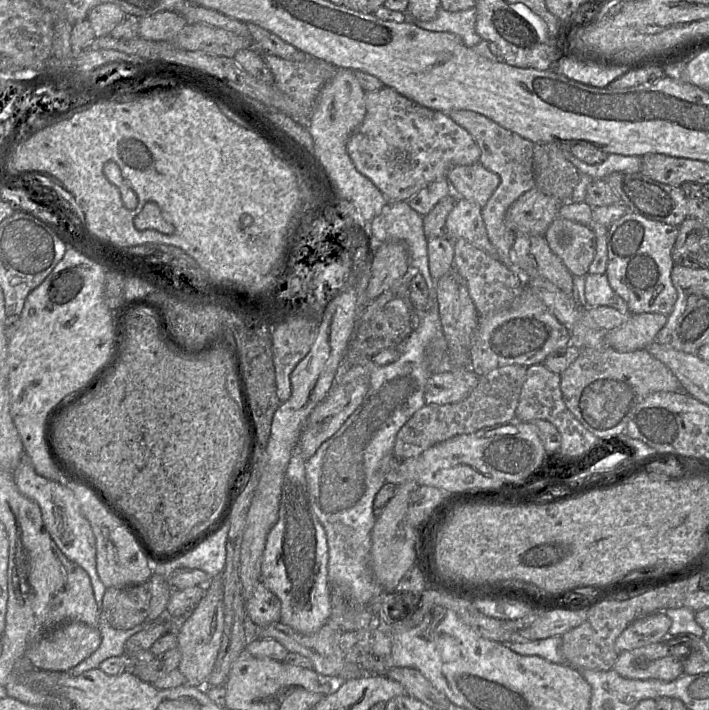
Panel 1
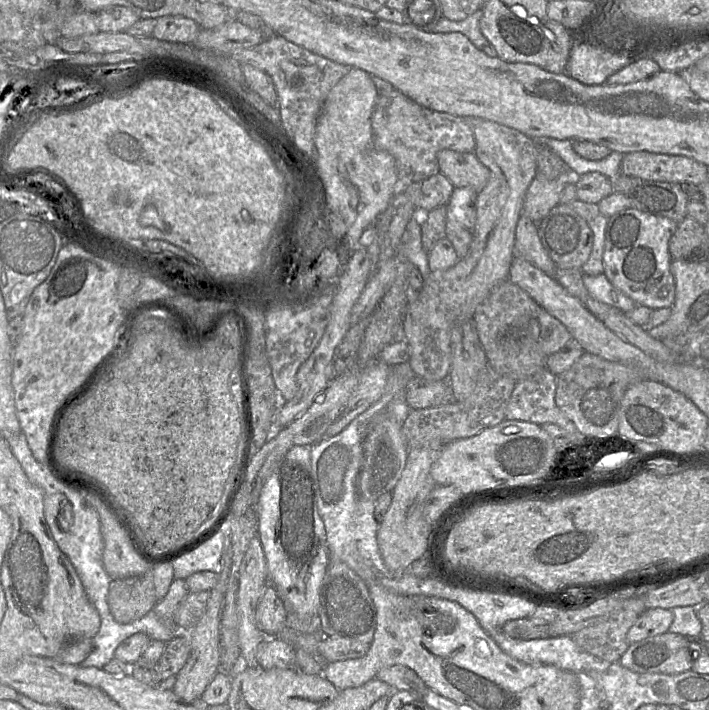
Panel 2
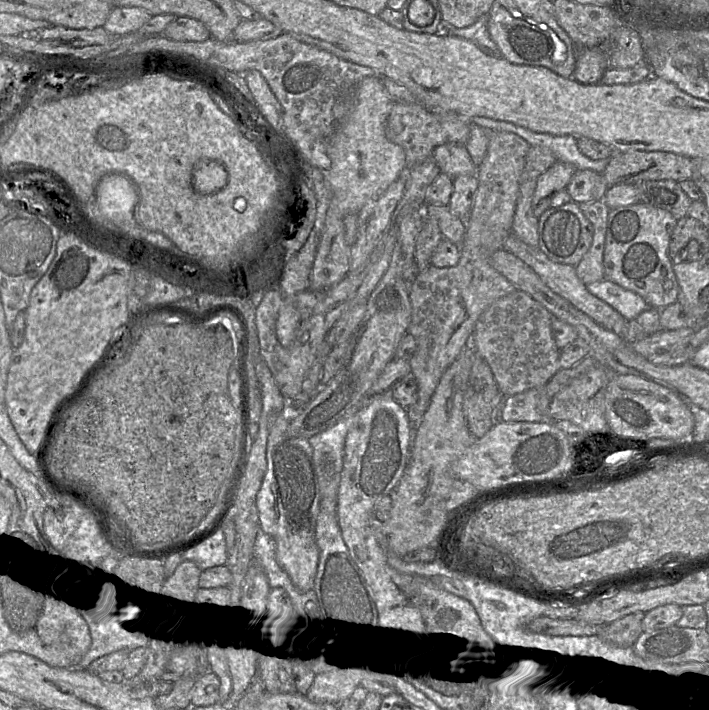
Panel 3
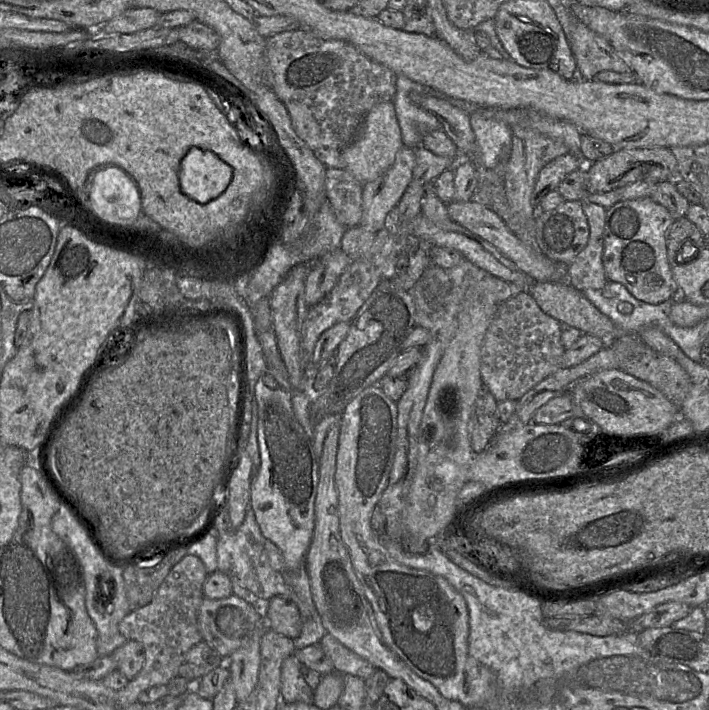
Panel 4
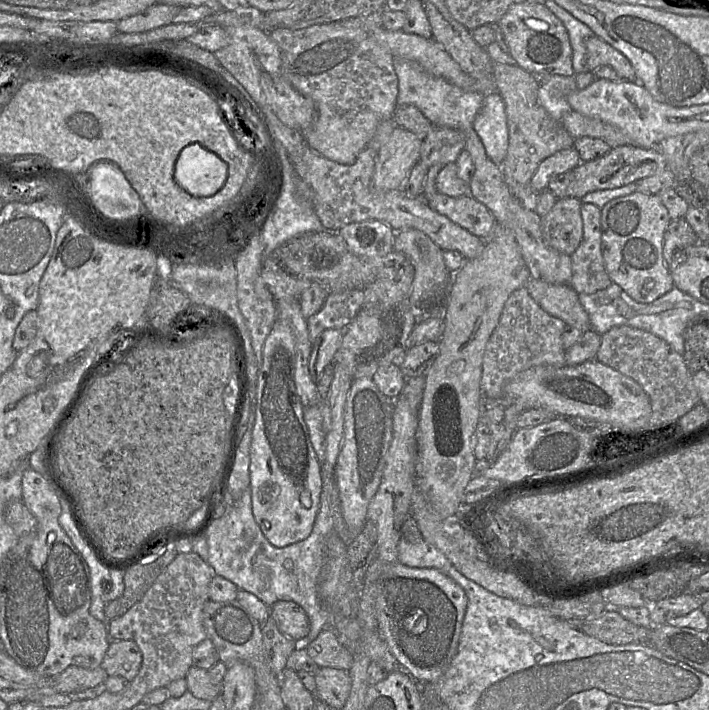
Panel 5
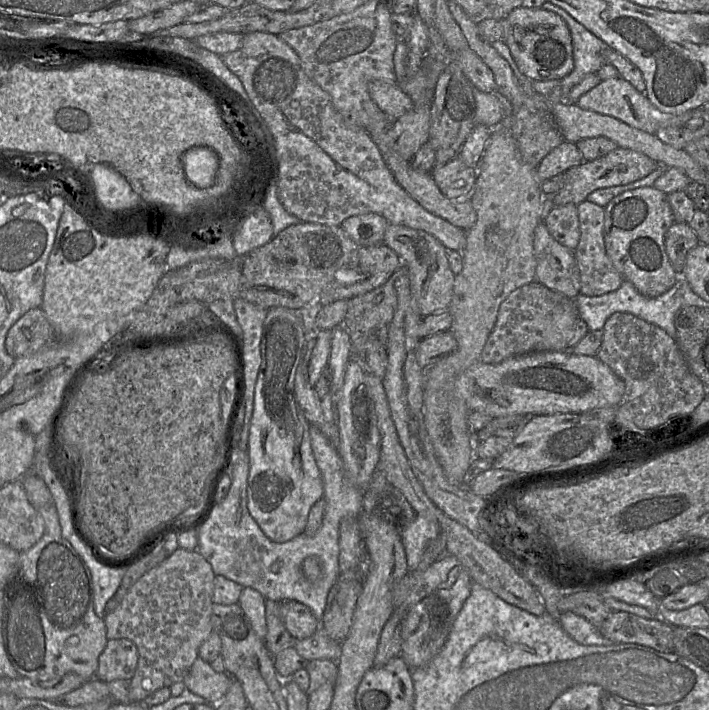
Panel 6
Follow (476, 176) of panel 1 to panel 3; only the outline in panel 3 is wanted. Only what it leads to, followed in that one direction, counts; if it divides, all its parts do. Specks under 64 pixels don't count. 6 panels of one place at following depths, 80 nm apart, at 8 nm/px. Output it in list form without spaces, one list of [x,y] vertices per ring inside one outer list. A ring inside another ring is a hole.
[[[446,143],[437,146],[432,158],[444,173],[452,179],[458,176],[477,175],[478,167],[473,163],[465,145]]]

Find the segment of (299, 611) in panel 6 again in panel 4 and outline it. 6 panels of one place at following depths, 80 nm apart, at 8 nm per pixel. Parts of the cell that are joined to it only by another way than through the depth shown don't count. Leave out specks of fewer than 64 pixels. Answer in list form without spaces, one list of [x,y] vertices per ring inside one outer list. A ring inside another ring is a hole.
[[[281,595],[274,596],[267,602],[266,624],[267,628],[290,639],[298,637],[302,629],[297,606]]]

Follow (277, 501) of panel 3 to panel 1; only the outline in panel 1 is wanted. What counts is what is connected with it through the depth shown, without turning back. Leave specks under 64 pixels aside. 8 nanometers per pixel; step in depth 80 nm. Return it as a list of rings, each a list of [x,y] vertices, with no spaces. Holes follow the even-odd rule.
[[[293,453],[287,466],[278,519],[266,538],[261,582],[281,602],[280,622],[300,633],[310,634],[327,623],[331,604],[327,536],[312,508],[305,475],[306,461],[299,453]]]

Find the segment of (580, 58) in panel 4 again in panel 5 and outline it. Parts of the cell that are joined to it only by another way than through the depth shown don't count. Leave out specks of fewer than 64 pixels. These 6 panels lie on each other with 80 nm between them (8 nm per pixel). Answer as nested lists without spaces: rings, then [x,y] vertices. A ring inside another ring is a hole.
[[[597,36],[585,41],[586,71],[594,72],[600,66],[610,66],[625,81],[637,81],[635,70],[630,61],[618,50]]]

